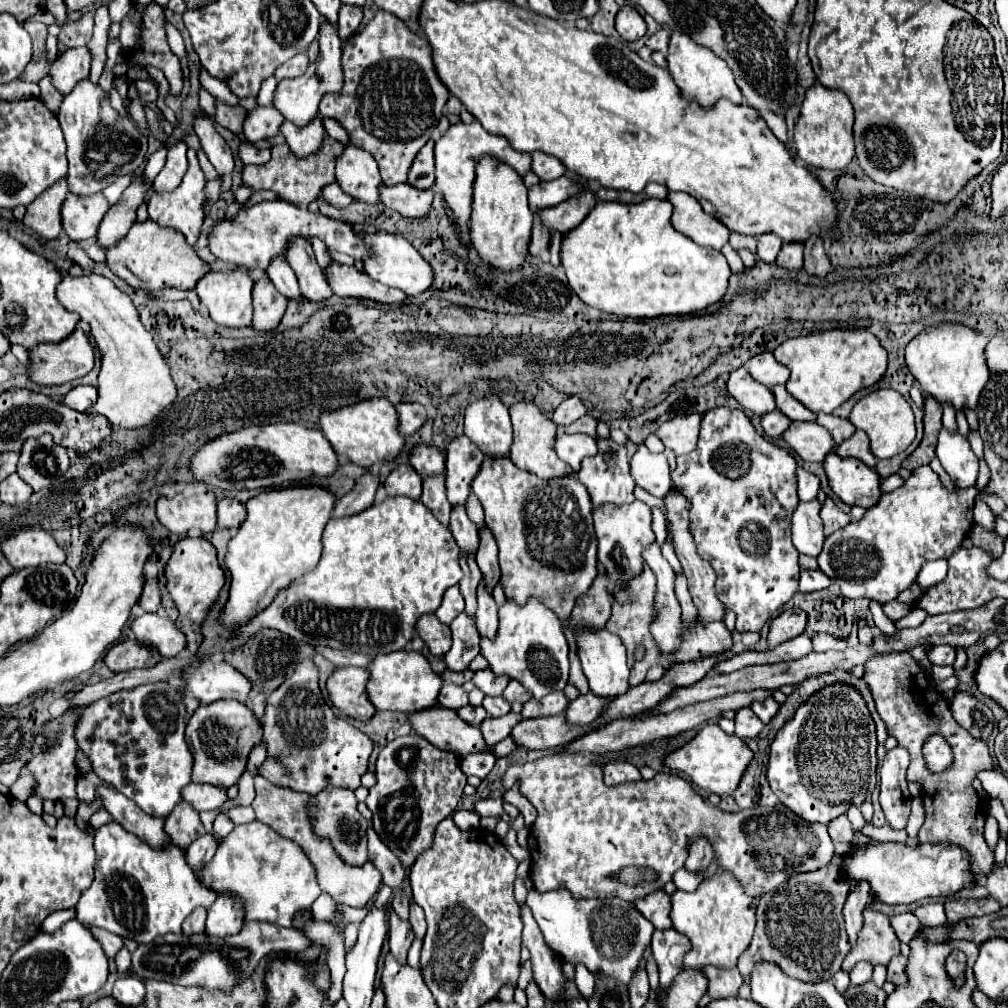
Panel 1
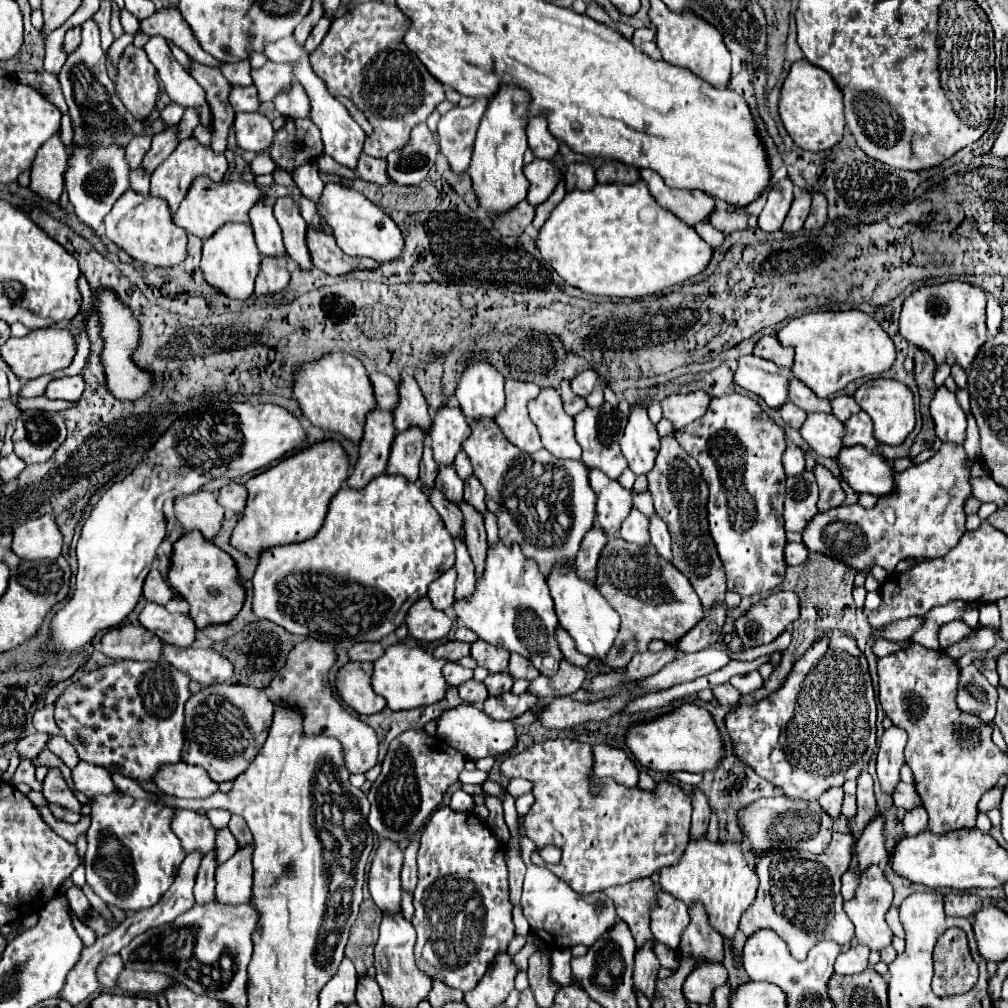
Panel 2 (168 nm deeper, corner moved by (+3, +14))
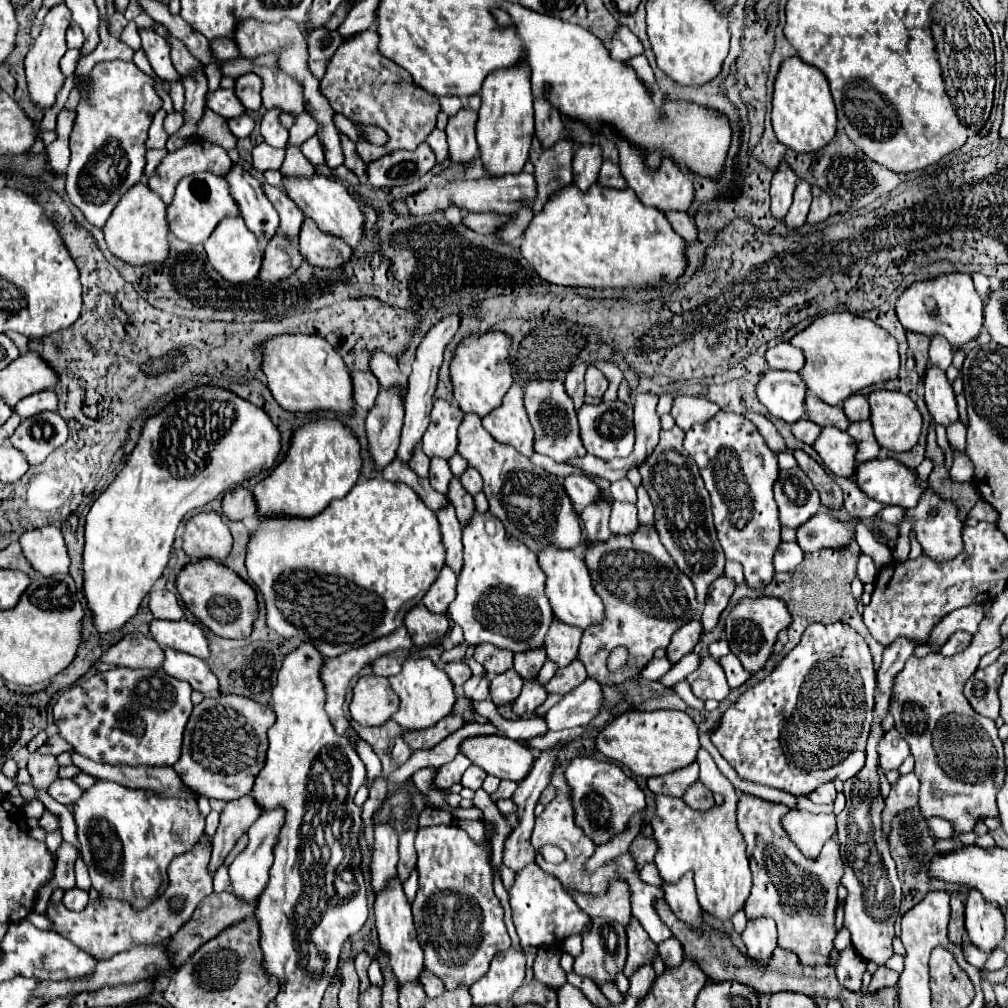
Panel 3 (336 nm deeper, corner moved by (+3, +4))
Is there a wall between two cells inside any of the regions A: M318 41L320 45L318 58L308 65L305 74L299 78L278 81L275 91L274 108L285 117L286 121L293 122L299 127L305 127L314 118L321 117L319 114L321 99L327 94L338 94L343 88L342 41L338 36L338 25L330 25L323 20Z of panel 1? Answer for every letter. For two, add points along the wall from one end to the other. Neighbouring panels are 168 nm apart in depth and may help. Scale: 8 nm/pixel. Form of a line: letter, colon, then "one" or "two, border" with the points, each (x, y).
A: one

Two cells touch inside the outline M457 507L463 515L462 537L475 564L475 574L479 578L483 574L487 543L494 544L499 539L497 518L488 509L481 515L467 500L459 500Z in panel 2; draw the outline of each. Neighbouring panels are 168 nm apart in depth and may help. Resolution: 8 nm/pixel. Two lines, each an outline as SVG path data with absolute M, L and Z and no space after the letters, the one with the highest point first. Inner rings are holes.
M459 500L458 509L463 515L462 536L467 544L467 550L475 564L475 574L477 578L483 574L483 564L485 564L485 554L487 550L487 532L485 529L484 517L478 510L471 507L467 500Z
M488 509L483 514L485 529L487 532L487 543L494 544L499 539L499 528L497 525L497 518Z

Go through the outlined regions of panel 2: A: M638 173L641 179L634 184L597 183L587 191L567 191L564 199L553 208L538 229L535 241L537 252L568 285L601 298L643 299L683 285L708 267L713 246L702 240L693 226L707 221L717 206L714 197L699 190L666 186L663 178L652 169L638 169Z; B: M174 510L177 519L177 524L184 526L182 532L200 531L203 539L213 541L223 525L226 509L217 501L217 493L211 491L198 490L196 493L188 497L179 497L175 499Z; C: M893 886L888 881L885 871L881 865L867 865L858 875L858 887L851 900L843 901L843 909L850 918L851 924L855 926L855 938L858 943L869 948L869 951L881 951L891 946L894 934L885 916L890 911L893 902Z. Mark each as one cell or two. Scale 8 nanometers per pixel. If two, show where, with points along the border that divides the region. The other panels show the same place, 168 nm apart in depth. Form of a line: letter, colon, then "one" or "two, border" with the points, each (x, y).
A: two, border (642, 178), (649, 193), (661, 205), (692, 227)
B: one
C: one

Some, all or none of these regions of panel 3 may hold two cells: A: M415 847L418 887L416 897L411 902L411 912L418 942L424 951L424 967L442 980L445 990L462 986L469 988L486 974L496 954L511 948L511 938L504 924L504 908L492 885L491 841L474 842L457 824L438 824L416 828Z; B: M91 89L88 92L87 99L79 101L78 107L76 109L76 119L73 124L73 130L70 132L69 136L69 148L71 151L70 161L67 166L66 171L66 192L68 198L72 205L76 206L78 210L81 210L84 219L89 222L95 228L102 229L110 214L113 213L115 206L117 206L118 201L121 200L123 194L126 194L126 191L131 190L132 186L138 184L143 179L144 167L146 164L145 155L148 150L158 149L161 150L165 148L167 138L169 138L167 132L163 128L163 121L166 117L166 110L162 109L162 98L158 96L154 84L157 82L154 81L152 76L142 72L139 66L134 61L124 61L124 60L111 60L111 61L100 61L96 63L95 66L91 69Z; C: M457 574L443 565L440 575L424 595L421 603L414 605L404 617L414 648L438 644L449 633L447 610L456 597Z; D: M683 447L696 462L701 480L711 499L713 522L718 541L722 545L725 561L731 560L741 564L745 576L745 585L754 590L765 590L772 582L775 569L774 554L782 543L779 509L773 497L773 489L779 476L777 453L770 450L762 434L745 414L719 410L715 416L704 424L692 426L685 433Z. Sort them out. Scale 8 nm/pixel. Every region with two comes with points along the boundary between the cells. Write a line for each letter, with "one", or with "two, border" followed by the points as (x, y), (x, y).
A: one
B: two, border (161, 109), (151, 119), (146, 133), (144, 147), (147, 150)
C: two, border (421, 603), (433, 612), (446, 615)
D: one

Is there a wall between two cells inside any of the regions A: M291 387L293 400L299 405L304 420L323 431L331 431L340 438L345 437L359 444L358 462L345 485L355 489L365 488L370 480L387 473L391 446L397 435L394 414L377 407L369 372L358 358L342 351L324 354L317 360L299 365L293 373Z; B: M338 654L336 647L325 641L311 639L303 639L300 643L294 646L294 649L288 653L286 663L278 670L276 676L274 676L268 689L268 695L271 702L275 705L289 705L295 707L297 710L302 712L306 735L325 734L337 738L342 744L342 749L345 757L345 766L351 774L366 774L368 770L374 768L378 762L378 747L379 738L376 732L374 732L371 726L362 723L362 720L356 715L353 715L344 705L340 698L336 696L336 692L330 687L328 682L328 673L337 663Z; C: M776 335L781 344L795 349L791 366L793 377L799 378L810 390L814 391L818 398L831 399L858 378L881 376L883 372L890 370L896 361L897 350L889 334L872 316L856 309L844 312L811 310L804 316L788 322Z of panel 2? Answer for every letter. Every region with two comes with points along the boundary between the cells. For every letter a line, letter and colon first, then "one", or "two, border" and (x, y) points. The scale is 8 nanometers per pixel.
A: two, border (376, 407), (365, 416), (363, 432), (359, 443)
B: one
C: one

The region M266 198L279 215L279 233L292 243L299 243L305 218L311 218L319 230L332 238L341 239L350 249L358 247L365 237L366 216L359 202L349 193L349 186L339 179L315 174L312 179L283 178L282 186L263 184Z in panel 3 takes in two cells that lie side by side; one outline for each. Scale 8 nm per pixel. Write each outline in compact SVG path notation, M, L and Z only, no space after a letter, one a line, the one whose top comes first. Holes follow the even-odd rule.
M315 174L310 180L283 178L282 187L298 209L302 210L304 217L311 218L322 233L341 239L350 249L355 249L362 243L365 237L366 216L359 202L349 193L349 186L343 181Z
M263 184L266 198L279 215L279 233L292 243L299 243L299 234L305 217L302 210L298 209L295 202L290 199L283 187Z

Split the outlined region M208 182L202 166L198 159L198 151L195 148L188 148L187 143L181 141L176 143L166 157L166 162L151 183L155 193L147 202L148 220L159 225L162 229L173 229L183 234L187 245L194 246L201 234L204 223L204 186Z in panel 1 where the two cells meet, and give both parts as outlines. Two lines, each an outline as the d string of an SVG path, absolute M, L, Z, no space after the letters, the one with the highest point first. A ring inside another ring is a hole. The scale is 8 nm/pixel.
M184 141L176 143L166 157L166 162L151 183L155 191L165 193L175 190L181 185L183 176L188 169L189 161L187 158L188 145Z
M188 148L187 158L189 161L188 169L183 176L181 185L175 190L161 193L155 191L153 196L147 202L148 220L154 222L154 225L159 225L162 229L173 229L177 233L183 234L187 245L194 246L197 238L201 234L201 229L204 223L204 186L208 182L205 173L203 173L202 166L200 166L198 159L198 151L195 148Z

